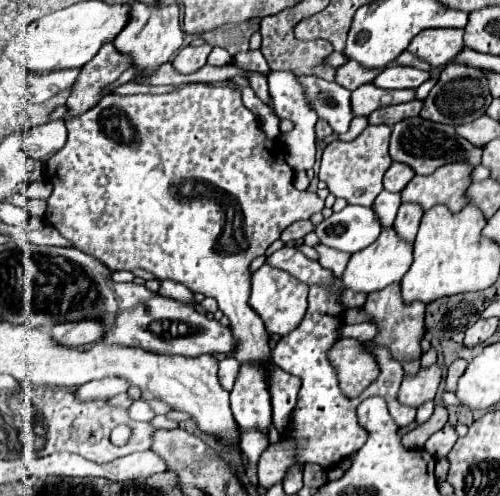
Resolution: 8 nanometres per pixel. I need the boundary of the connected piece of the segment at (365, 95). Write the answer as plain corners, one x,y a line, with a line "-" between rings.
363,84
351,92
351,110
355,116
369,116
377,108
385,108
391,104
411,102
415,98
415,90
381,90
373,84

